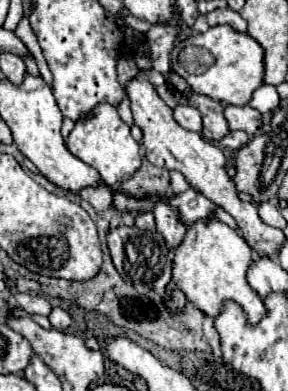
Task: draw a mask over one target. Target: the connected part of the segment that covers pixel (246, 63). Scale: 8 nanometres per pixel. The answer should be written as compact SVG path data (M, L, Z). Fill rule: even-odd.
M216 25L216 27L210 27L206 33L190 35L186 41L182 41L174 47L174 51L170 53L170 61L172 61L172 69L180 77L184 77L196 93L208 95L208 97L212 97L216 101L222 101L226 105L246 105L246 103L250 103L252 93L260 85L264 85L264 49L262 49L262 45L256 39L252 39L248 33L234 31L230 25ZM186 45L208 47L208 51L212 51L212 55L216 57L216 63L202 75L186 73L176 61L178 51Z

